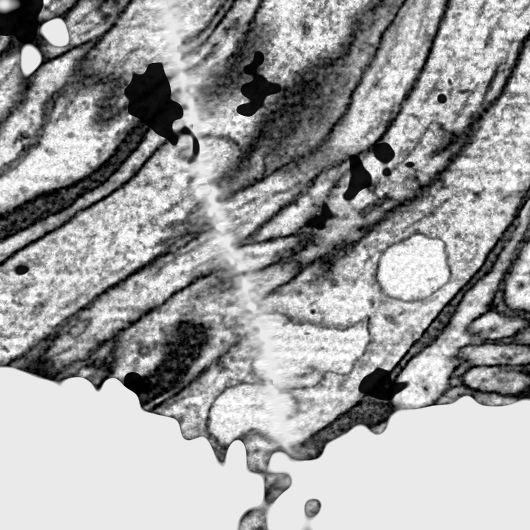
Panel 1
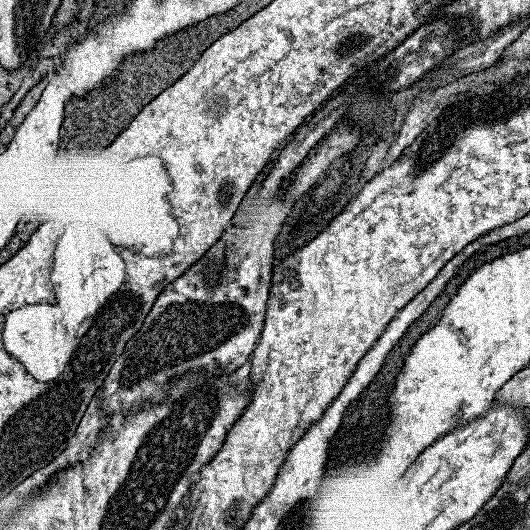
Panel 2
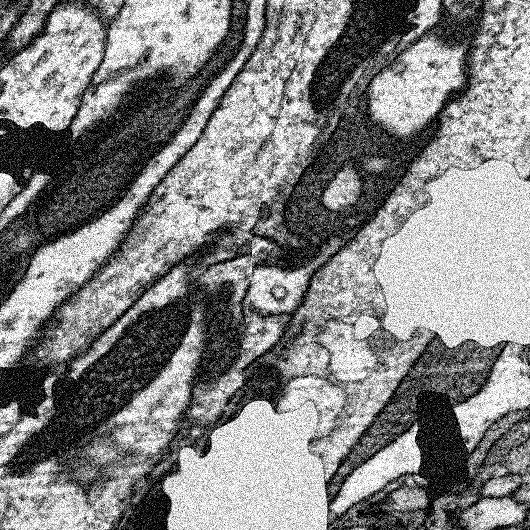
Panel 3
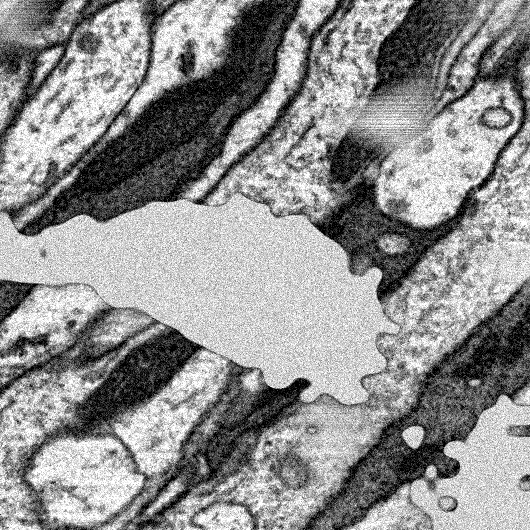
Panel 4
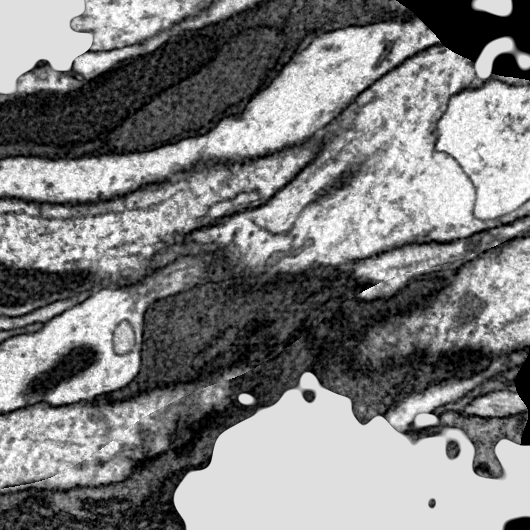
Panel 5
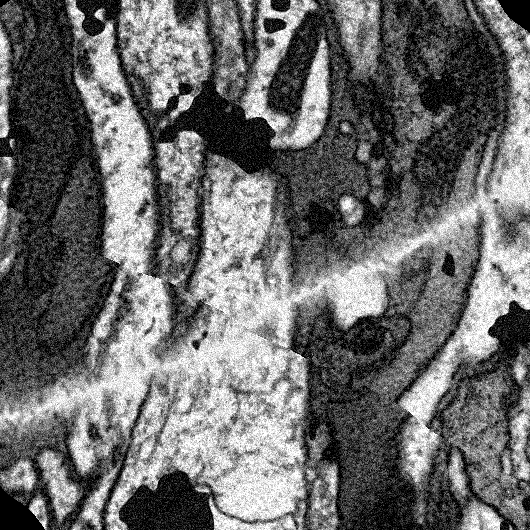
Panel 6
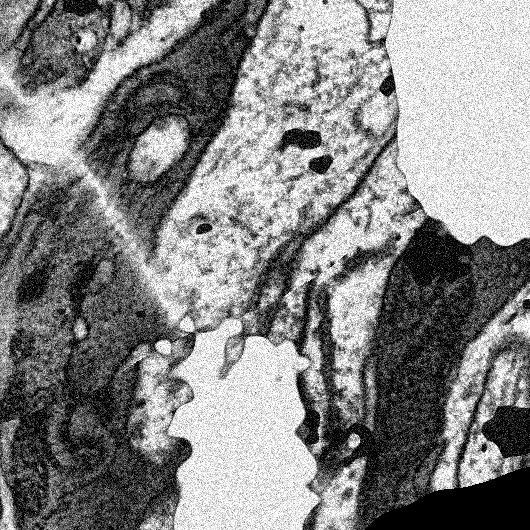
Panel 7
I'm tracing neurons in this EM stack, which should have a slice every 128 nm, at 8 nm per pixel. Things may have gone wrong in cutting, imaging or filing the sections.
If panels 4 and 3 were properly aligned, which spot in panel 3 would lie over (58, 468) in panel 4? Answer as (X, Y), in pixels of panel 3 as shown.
(70, 447)

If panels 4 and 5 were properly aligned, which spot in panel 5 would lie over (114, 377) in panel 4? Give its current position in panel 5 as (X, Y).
(391, 138)

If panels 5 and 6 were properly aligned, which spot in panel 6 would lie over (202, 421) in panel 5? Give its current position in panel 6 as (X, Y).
(374, 218)

